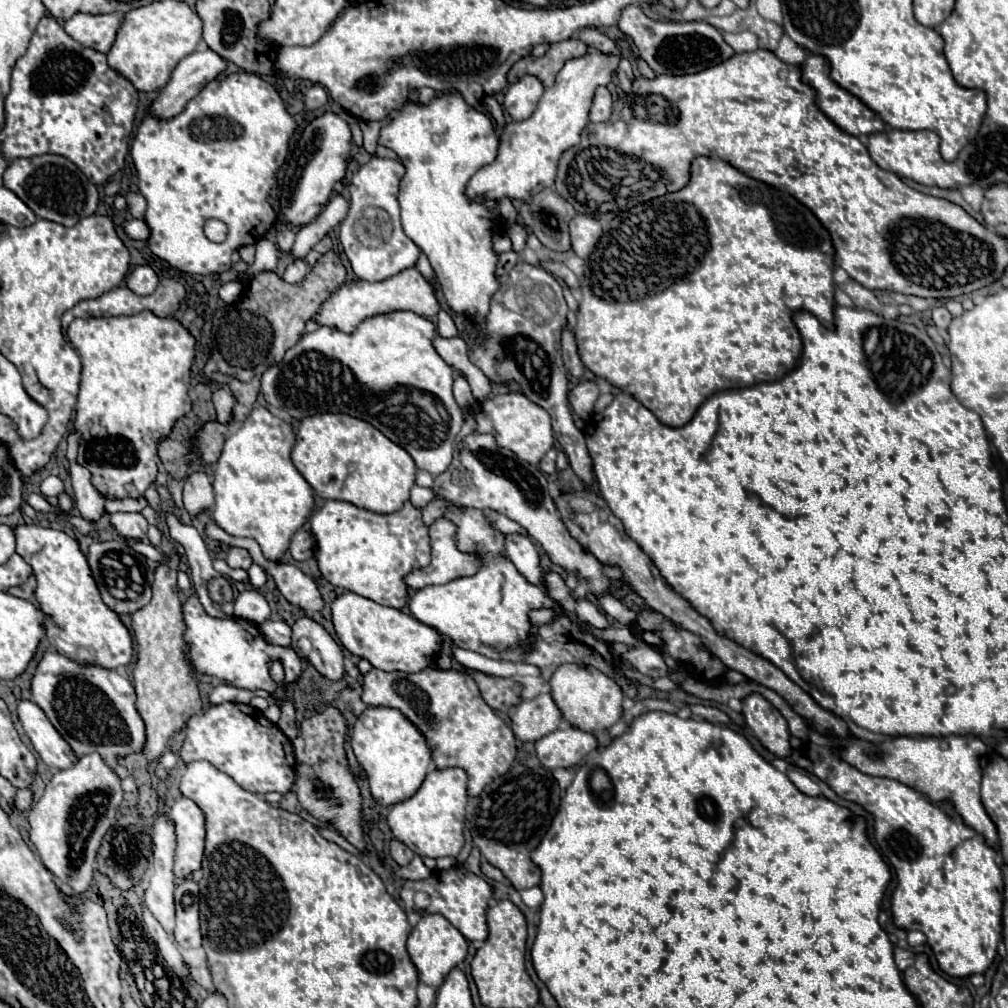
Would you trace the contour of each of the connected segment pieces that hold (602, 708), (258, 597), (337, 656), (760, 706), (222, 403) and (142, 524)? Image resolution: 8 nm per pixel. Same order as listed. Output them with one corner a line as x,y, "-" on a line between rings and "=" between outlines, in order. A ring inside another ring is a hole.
574,663
560,665
550,679
550,693
564,719
582,731
594,733
598,729
608,729
622,717
624,691
616,683
616,679
600,673
596,667
580,667
=
246,589
240,591
238,597
234,599
234,615
260,625
270,617
270,607
260,591
=
300,617
300,619
296,619
296,621
292,623
292,649
296,649
300,657
308,659
308,661
316,667
316,671
318,671
320,675
324,675
324,677
328,677
328,679
332,679
332,681
338,681
338,679
344,677
344,655
342,655
342,649
340,649
338,643
328,635
328,631
326,631
322,625
318,625
316,621
312,621
312,619
308,619
308,617
-
300,641
310,643
310,647
308,647
308,649
302,649
302,643
300,643
=
748,695
742,701
742,715
746,719
746,725
754,731
754,735
772,755
786,757
790,753
788,723
780,715
780,711
762,695
=
220,387
220,389
216,389
214,395
212,395
212,403
214,403
214,409
216,409
216,415
218,415
220,423
230,421
230,417
232,417
232,407
234,407
234,403
236,403
234,397
232,397
232,393
230,393
228,389
=
112,513
112,525
122,537
132,537
138,541
146,539
148,521
142,513

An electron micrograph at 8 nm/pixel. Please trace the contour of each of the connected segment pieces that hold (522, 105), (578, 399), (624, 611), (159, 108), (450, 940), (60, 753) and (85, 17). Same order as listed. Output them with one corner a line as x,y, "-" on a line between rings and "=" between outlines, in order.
526,75
518,83
510,85
504,99
504,109
510,113
514,121
524,121
534,113
542,93
544,93
542,83
536,77
=
580,381
570,393
568,393
568,401
574,409
574,413
582,419
590,419
592,411
594,411
594,403
600,395
600,387
596,381
=
600,593
598,595
598,605
602,607
604,613
608,613
610,617
614,617
616,621
624,623
624,625
632,625
636,621
636,611
624,607
620,601
616,601
612,595
606,595
606,593
=
202,49
186,55
172,73
168,85
152,103
154,115
170,119
178,115
200,89
226,71
226,59
212,49
=
440,913
422,915
422,919
412,929
406,947
408,947
408,953
412,957
412,963
418,969
420,981
434,987
434,989
438,989
442,985
444,977
454,967
458,967
464,961
466,953
468,953
468,941
464,939
464,935
446,917
442,917
=
20,701
18,717
34,749
48,767
70,769
78,761
72,747
62,739
62,735
56,731
56,727
48,721
46,713
36,703
=
76,13
68,21
64,21
64,29
84,47
108,53
122,21
124,13
104,13
104,15

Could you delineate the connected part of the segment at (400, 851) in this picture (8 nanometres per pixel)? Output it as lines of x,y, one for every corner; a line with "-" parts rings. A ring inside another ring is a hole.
392,839
392,841
390,841
390,855
392,855
392,859
394,859
398,865
408,865
410,859
414,857
412,849
408,849
408,847
406,847
402,841
398,841
398,839

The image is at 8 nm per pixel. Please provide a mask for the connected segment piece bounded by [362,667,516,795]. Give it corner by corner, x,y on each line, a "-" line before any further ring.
372,667
362,677
362,689
364,689
362,701
366,705
400,709
420,729
420,733
426,735
426,739
432,747
436,767
440,767
440,769
462,767
468,773
468,795
480,795
484,785
488,785
496,777
504,775
510,769
510,765
516,757
516,739
514,739
512,729
488,707
488,703
480,695
478,685
466,673
460,673
460,671
454,671
454,669
444,671
444,669
438,669
438,667
426,667
420,673
408,675
408,673
400,673
400,671
388,673
388,671
380,671
380,669

